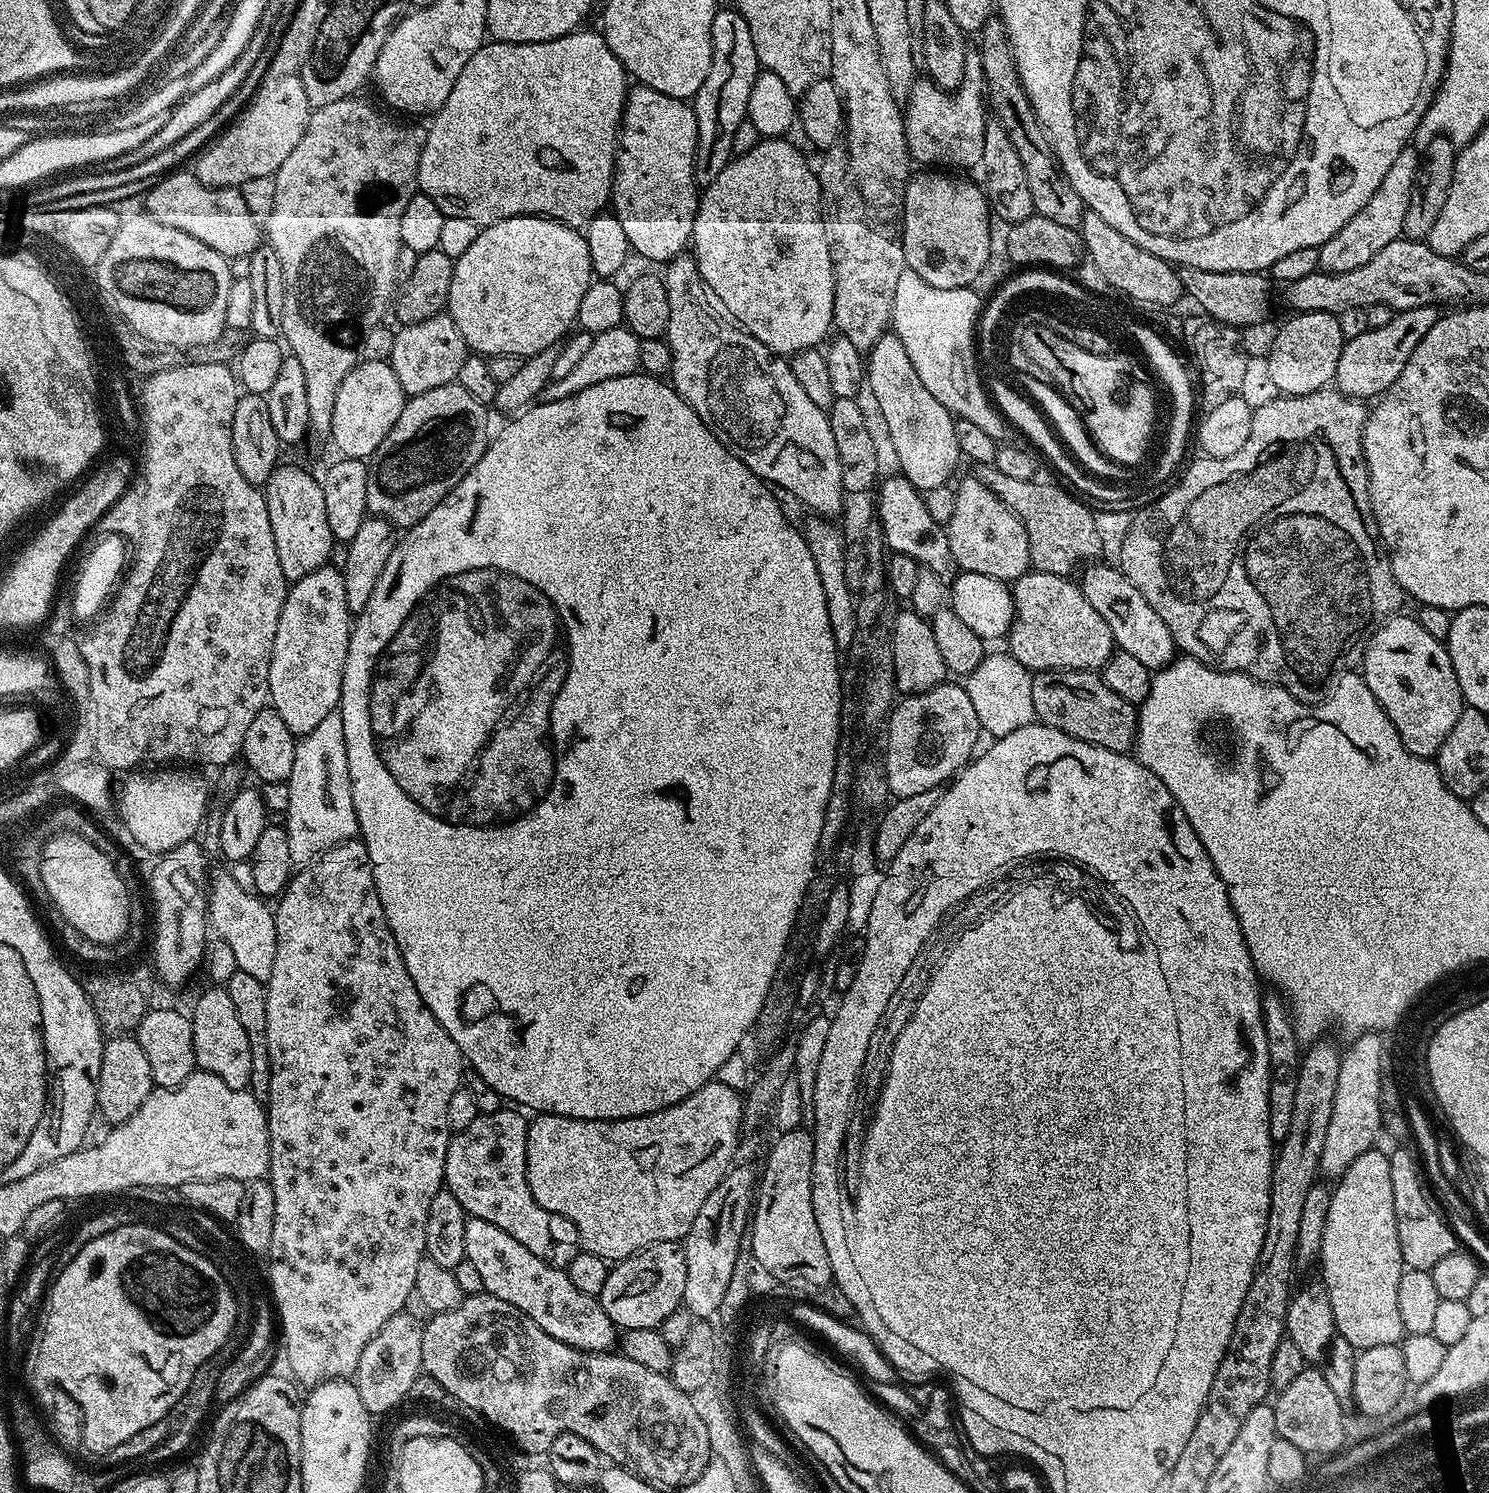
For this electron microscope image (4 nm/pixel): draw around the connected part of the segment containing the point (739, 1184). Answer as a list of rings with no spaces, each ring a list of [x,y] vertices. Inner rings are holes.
[[[733,1166],[728,1173],[714,1186],[710,1198],[698,1210],[698,1218],[694,1218],[694,1226],[690,1226],[688,1235],[684,1237],[684,1253],[686,1254],[686,1290],[684,1291],[683,1307],[690,1310],[690,1314],[697,1318],[712,1318],[717,1315],[726,1288],[730,1285],[731,1276],[738,1271],[736,1264],[740,1260],[740,1247],[745,1247],[746,1233],[750,1228],[750,1217],[754,1211],[754,1189],[758,1184],[758,1176],[748,1168]]]

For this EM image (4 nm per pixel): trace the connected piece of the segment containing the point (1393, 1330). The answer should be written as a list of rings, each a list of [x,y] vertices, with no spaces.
[[[1373,1146],[1354,1158],[1354,1162],[1335,1181],[1330,1198],[1330,1214],[1326,1214],[1326,1230],[1322,1234],[1318,1257],[1318,1265],[1324,1271],[1322,1279],[1330,1294],[1330,1306],[1334,1306],[1336,1331],[1357,1350],[1400,1344],[1406,1335],[1402,1317],[1398,1315],[1398,1278],[1402,1278],[1405,1266],[1402,1250],[1398,1246],[1394,1190],[1390,1186],[1388,1158],[1387,1151],[1379,1152],[1379,1147]]]

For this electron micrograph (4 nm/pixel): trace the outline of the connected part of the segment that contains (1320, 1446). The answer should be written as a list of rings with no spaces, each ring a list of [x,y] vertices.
[[[1305,1367],[1304,1372],[1298,1374],[1298,1378],[1294,1378],[1294,1382],[1290,1382],[1290,1386],[1279,1389],[1277,1396],[1280,1397],[1274,1400],[1272,1409],[1274,1410],[1274,1426],[1279,1439],[1290,1442],[1290,1446],[1298,1446],[1298,1450],[1302,1450],[1308,1456],[1328,1458],[1345,1447],[1346,1437],[1343,1426],[1346,1423],[1346,1417],[1344,1417],[1346,1408],[1345,1405],[1338,1402],[1338,1397],[1331,1392],[1330,1385],[1326,1382],[1324,1373],[1319,1367]]]

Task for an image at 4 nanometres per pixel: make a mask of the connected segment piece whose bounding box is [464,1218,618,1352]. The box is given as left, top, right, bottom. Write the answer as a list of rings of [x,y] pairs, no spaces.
[[[469,1218],[466,1222],[466,1260],[474,1262],[482,1277],[484,1291],[502,1302],[510,1302],[522,1310],[550,1338],[566,1342],[583,1352],[612,1352],[618,1344],[618,1329],[612,1319],[602,1310],[599,1299],[590,1294],[582,1294],[574,1282],[570,1282],[567,1271],[553,1264],[542,1262],[538,1254],[530,1254],[522,1242],[510,1238],[498,1226],[482,1222],[482,1218]]]

